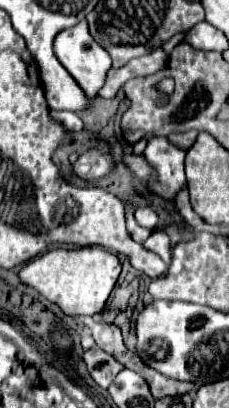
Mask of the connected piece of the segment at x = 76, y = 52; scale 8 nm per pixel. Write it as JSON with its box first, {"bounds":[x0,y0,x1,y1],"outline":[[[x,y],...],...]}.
{"bounds":[55,20,111,98],"outline":[[[85,20],[55,36],[55,56],[87,96],[97,98],[97,90],[111,68],[111,56],[91,38]]]}

